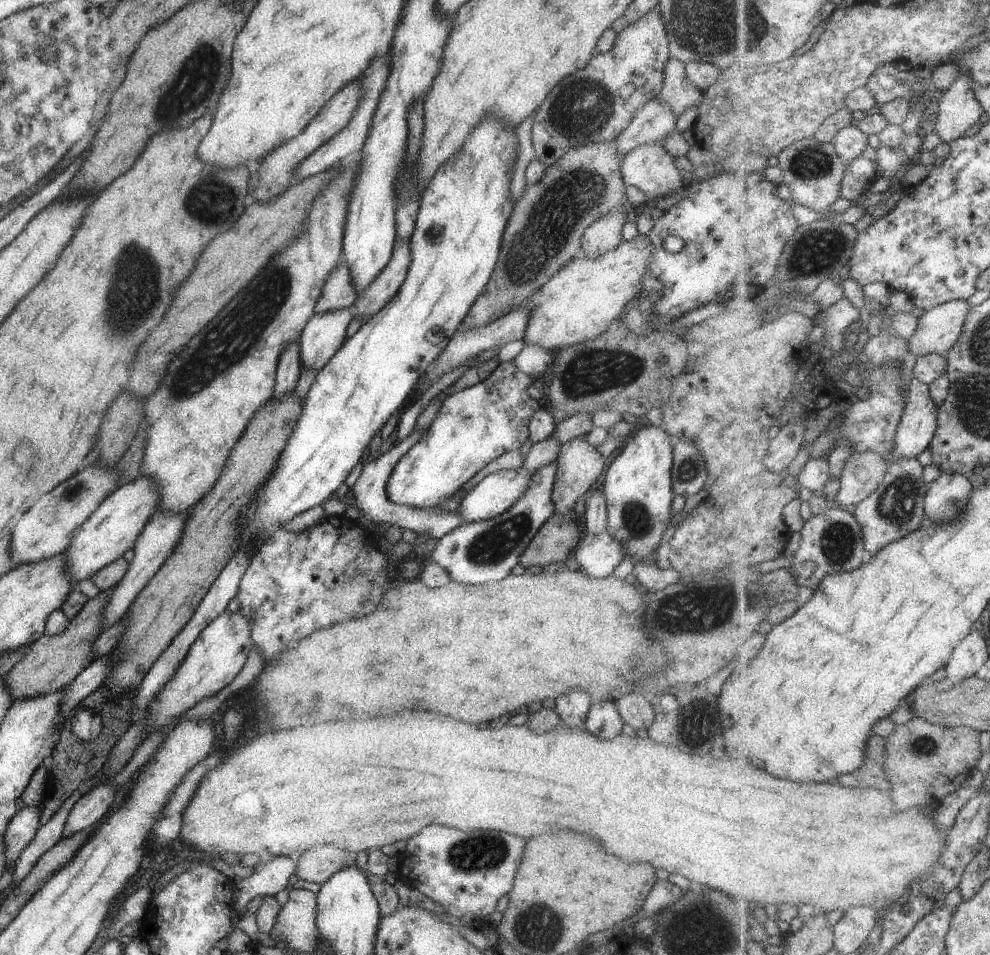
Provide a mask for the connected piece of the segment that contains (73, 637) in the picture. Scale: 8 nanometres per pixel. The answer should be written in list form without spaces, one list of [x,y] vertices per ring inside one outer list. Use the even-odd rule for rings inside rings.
[[[111,588],[99,591],[99,594],[95,594],[83,604],[83,608],[69,620],[63,632],[57,635],[44,633],[28,646],[27,652],[19,656],[19,662],[15,662],[15,666],[11,666],[9,672],[1,678],[5,690],[11,696],[9,698],[11,702],[31,698],[31,696],[45,696],[55,690],[62,690],[92,662],[91,646],[99,635],[99,618],[103,612],[101,608],[107,602],[109,594]]]

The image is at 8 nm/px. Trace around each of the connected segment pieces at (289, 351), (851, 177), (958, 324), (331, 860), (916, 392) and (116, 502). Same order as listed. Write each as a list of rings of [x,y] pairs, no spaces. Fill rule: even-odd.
[[[297,338],[297,341],[286,344],[279,353],[271,399],[278,399],[294,390],[301,369],[299,351]]]
[[[862,156],[848,163],[842,180],[842,198],[853,202],[863,197],[878,178],[877,165],[877,158],[874,161]]]
[[[955,299],[925,311],[918,321],[917,332],[910,338],[909,350],[916,356],[946,355],[963,335],[972,306]]]
[[[329,845],[313,847],[299,856],[294,876],[303,881],[322,884],[346,861],[354,863],[354,856],[347,856],[341,848]]]
[[[913,376],[908,390],[905,412],[894,438],[894,458],[890,463],[917,458],[921,452],[930,448],[938,429],[939,406],[933,404],[928,384]]]
[[[141,474],[118,486],[103,498],[95,511],[87,516],[87,520],[79,524],[77,532],[63,550],[63,572],[67,580],[71,580],[71,584],[77,586],[80,581],[90,579],[103,566],[122,557],[125,551],[131,549],[136,537],[155,512],[155,498],[158,498],[156,486],[151,479]]]

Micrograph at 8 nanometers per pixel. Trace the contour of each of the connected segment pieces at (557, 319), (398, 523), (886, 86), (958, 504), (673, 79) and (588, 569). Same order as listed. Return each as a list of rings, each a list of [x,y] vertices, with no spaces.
[[[635,235],[631,240],[628,241],[621,241],[615,248],[608,250],[607,252],[601,253],[599,256],[595,257],[594,259],[588,259],[585,257],[581,251],[577,252],[572,259],[569,259],[545,284],[542,284],[538,290],[526,298],[524,302],[519,307],[525,307],[529,312],[529,318],[526,322],[526,327],[524,333],[522,334],[522,342],[525,345],[532,344],[532,345],[539,345],[543,348],[546,348],[549,351],[555,352],[555,350],[560,349],[561,347],[566,347],[569,345],[574,345],[577,343],[582,343],[588,340],[593,340],[598,336],[601,336],[611,324],[611,321],[615,320],[615,318],[622,317],[623,308],[631,300],[634,296],[639,296],[641,293],[642,286],[641,286],[641,276],[647,273],[646,268],[648,267],[649,261],[652,259],[652,252],[653,247],[647,235]]]
[[[410,432],[409,435],[402,438],[398,443],[389,445],[378,458],[375,460],[369,460],[362,468],[362,471],[355,481],[354,485],[349,488],[352,492],[353,499],[355,500],[355,508],[359,512],[359,520],[357,522],[366,528],[367,531],[371,531],[375,528],[383,526],[384,528],[395,526],[400,529],[407,528],[414,533],[427,534],[430,539],[439,539],[447,532],[453,530],[458,525],[461,525],[459,520],[459,514],[457,511],[443,512],[439,507],[437,508],[409,508],[408,506],[399,506],[399,504],[393,504],[387,499],[386,480],[392,471],[393,466],[398,461],[398,458],[422,435],[422,432]]]
[[[887,63],[879,67],[875,74],[871,76],[868,80],[867,88],[872,90],[872,93],[875,95],[877,102],[880,104],[888,103],[895,99],[905,99],[905,100],[914,100],[921,104],[922,108],[931,108],[933,104],[938,104],[943,98],[944,92],[947,92],[951,86],[946,90],[939,90],[937,84],[930,81],[922,81],[922,78],[914,71],[913,68],[910,68],[908,71],[901,71],[899,68],[895,68],[893,63]]]
[[[942,472],[926,494],[927,516],[938,525],[953,523],[967,508],[974,491],[967,475]]]
[[[669,58],[665,61],[663,80],[660,91],[655,98],[665,108],[668,108],[676,117],[686,108],[697,105],[704,96],[697,85],[688,81],[681,61]]]
[[[607,531],[596,535],[582,532],[573,554],[580,571],[593,578],[603,578],[612,574],[626,556],[626,550]]]

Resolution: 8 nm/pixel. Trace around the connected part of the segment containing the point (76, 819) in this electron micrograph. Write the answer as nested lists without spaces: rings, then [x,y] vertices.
[[[100,782],[80,796],[69,810],[65,825],[61,830],[62,838],[67,838],[83,828],[91,827],[106,815],[113,802],[115,790],[115,786]]]

